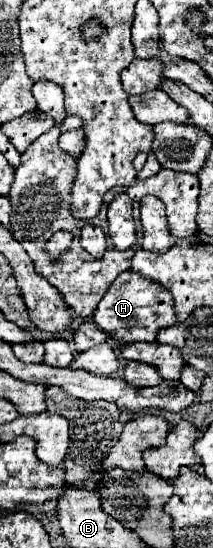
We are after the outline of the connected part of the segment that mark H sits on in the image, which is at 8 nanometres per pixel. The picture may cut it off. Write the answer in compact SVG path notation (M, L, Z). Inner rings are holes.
M132 270L122 272L100 300L94 312L94 322L116 340L116 348L124 346L126 342L154 342L158 330L176 324L172 294L156 286L156 282L136 276Z

